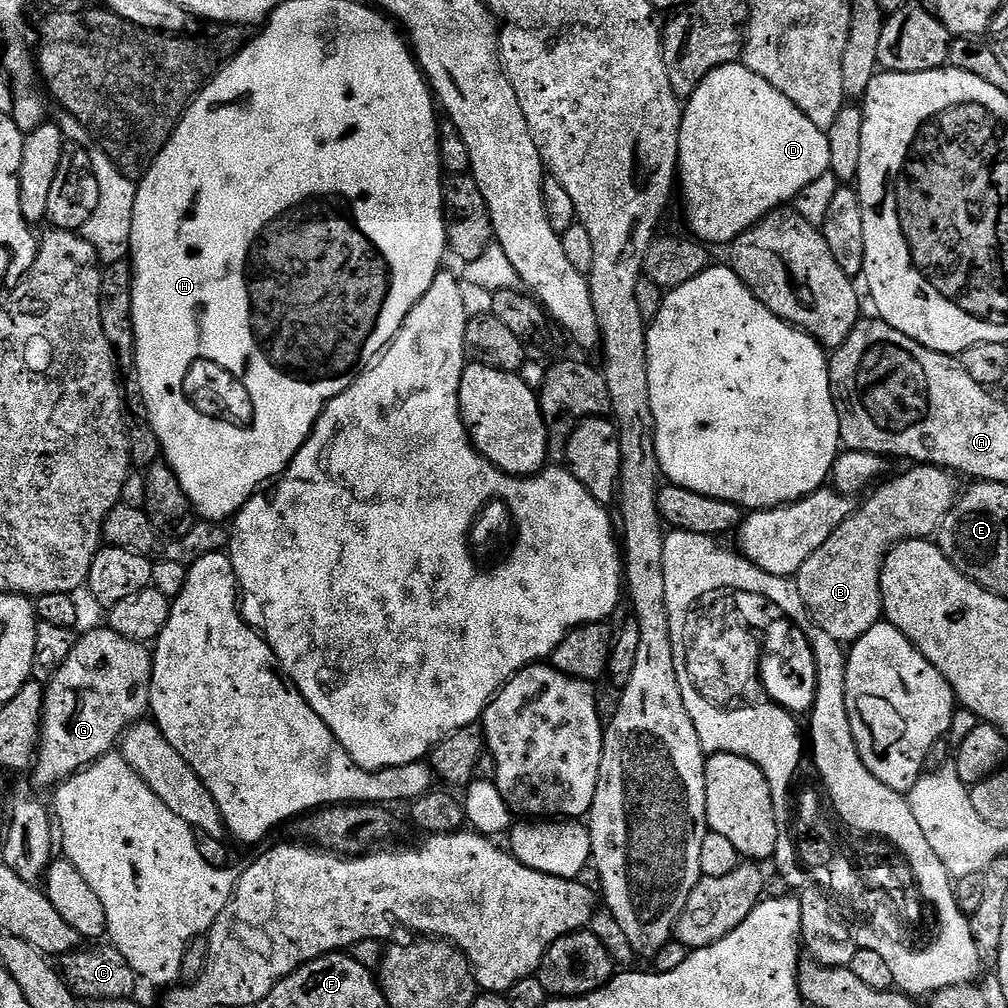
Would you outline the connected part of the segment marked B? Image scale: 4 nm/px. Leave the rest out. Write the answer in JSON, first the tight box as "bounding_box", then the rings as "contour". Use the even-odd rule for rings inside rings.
{"bounding_box":[794,466,958,646],"contour":[[[931,466],[909,468],[912,469],[894,477],[889,484],[881,483],[875,489],[877,492],[861,508],[859,505],[842,522],[842,526],[838,526],[838,530],[834,530],[834,534],[830,534],[830,538],[826,538],[826,542],[822,542],[822,546],[818,546],[818,550],[814,550],[814,554],[810,554],[810,558],[806,558],[806,562],[802,562],[802,566],[796,571],[794,579],[802,594],[802,602],[812,615],[812,621],[842,646],[851,645],[862,638],[862,634],[866,634],[870,626],[881,623],[884,603],[880,597],[880,571],[888,551],[904,540],[935,537],[940,531],[944,515],[958,499],[958,487],[952,481],[954,476],[951,471]]]}

